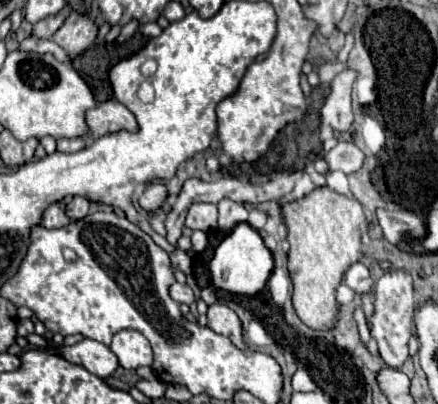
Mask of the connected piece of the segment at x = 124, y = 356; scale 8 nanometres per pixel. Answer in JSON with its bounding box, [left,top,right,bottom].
[110,330,152,368]

